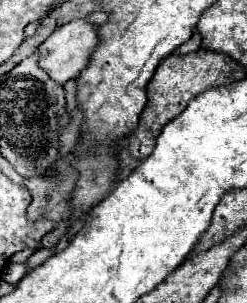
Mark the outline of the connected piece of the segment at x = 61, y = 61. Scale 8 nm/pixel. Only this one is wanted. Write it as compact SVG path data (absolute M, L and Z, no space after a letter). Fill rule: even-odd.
M72 20L68 24L64 24L62 28L56 28L40 46L38 46L38 66L58 84L66 84L68 80L72 80L74 76L78 76L86 62L88 56L92 54L92 50L98 46L98 32L96 26L86 22L86 20Z

